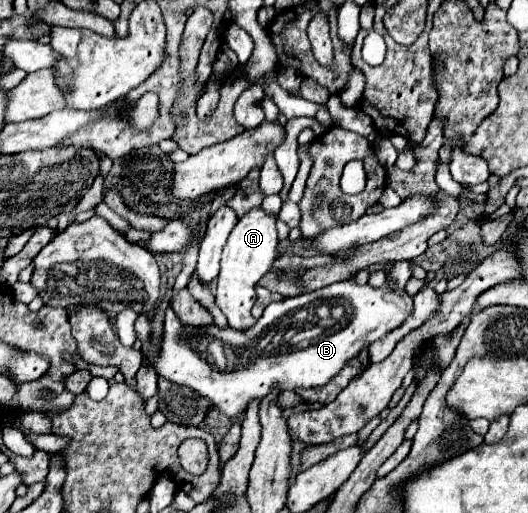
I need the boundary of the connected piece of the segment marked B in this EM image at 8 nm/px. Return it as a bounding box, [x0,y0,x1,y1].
[153,281,413,417]

